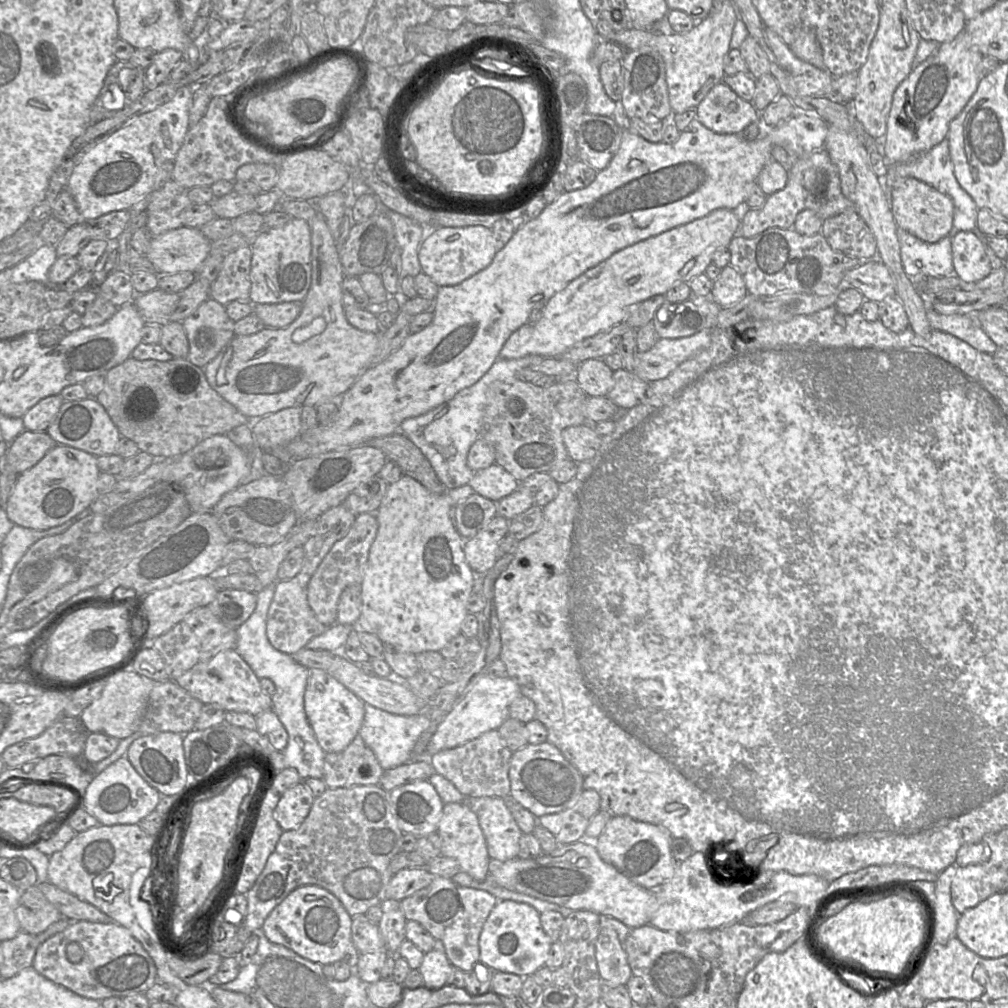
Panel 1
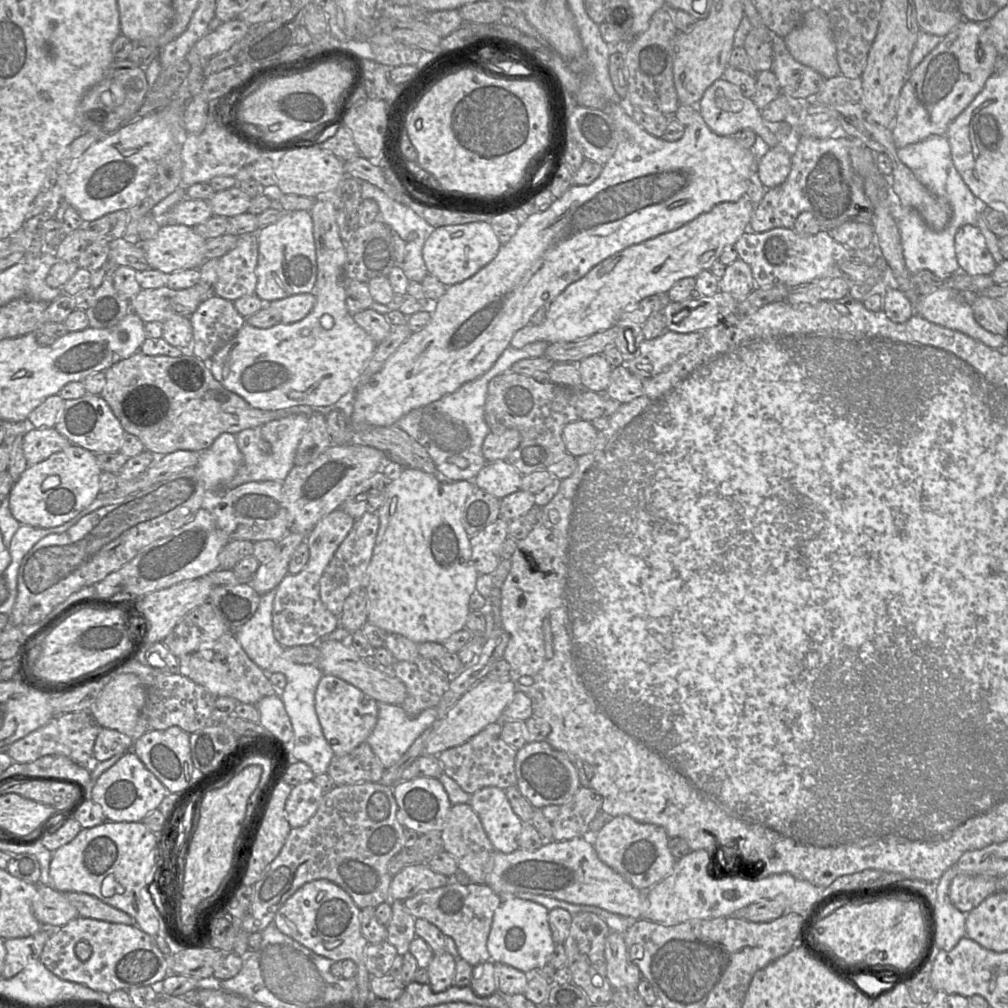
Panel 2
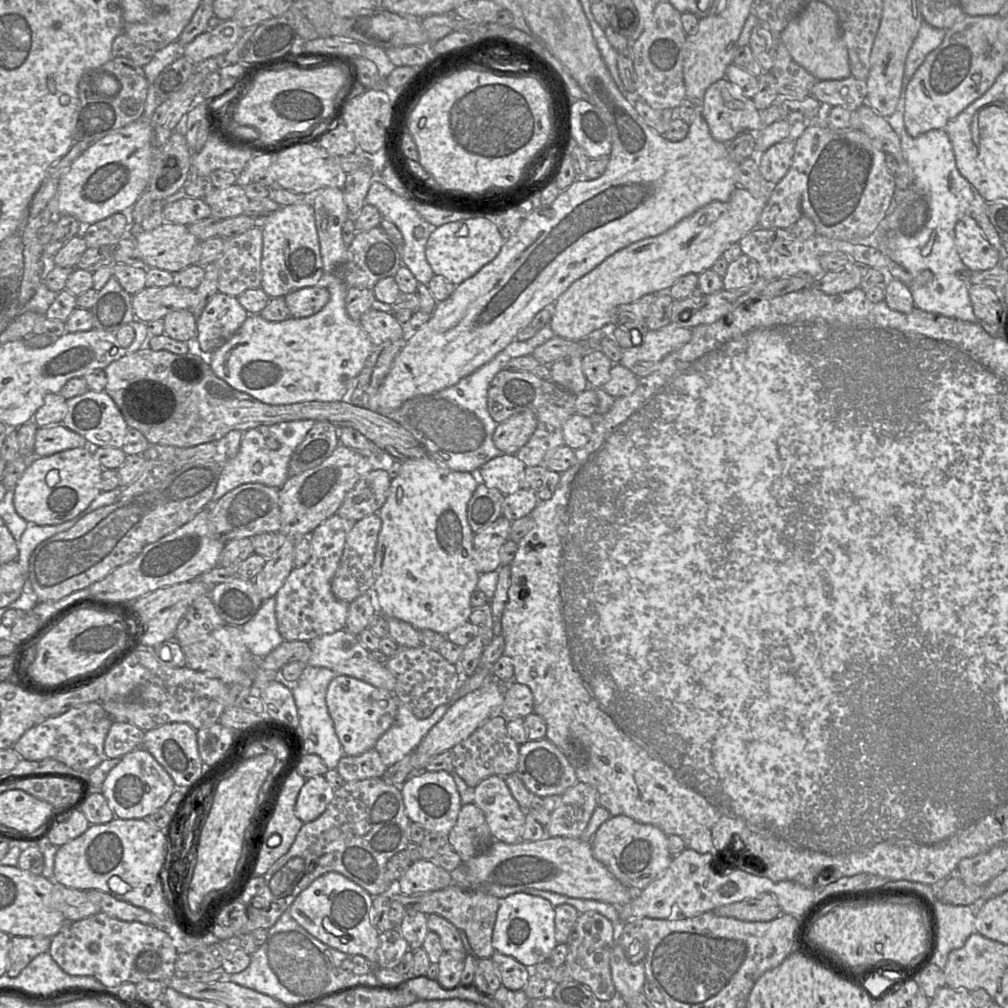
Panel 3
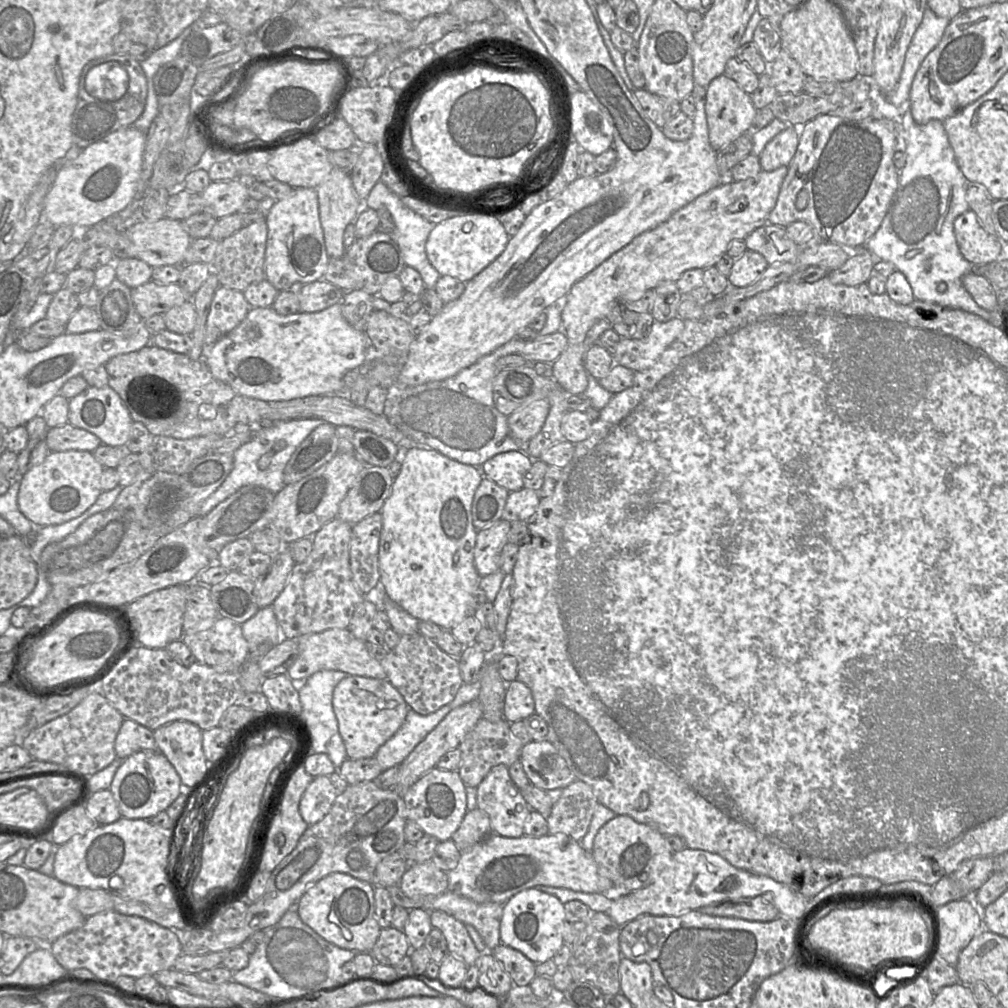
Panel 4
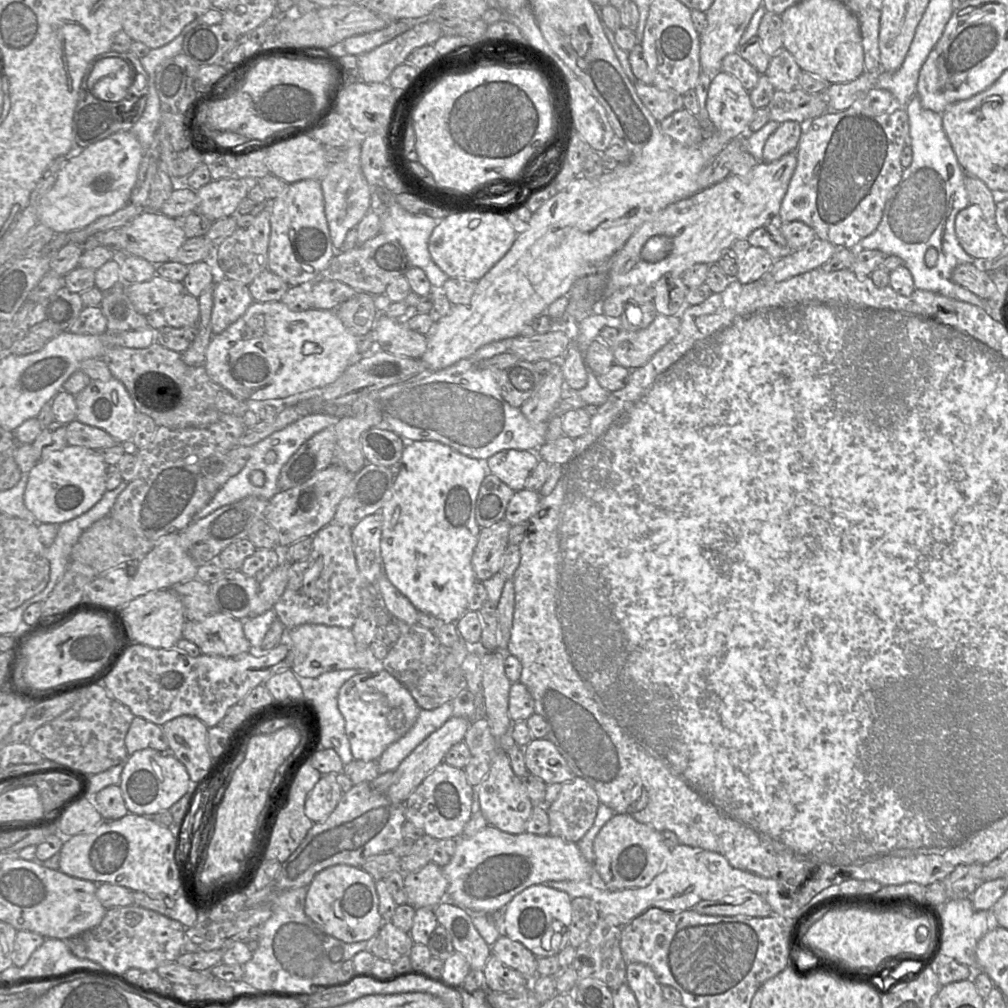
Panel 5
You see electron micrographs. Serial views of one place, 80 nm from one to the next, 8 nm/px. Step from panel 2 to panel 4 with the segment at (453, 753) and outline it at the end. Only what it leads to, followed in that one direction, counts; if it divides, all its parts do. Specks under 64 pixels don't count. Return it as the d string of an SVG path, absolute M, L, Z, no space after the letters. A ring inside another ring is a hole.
M482 717L459 745L461 761L458 773L466 786L477 788L490 770L503 764L510 767L520 760L523 744L510 731L510 724L505 719L492 722Z

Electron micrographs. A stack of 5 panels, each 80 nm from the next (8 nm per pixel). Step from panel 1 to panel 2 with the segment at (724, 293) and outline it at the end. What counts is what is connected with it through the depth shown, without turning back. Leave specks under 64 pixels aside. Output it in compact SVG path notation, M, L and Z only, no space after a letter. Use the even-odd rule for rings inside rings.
M741 259L726 266L724 275L719 279L719 291L730 294L736 301L743 301L756 288L751 267Z

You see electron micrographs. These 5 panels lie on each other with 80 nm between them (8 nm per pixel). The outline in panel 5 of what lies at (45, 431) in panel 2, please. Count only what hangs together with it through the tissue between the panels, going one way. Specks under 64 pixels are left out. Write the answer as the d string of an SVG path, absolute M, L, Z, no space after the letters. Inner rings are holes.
M76 419L66 425L66 440L67 445L83 446L97 451L120 444L106 431Z

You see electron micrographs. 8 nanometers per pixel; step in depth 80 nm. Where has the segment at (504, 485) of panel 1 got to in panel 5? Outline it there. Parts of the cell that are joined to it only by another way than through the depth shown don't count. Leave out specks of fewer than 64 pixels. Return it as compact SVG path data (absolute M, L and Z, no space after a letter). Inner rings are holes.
M503 450L487 459L490 472L513 491L525 489L525 483L539 461L534 451Z

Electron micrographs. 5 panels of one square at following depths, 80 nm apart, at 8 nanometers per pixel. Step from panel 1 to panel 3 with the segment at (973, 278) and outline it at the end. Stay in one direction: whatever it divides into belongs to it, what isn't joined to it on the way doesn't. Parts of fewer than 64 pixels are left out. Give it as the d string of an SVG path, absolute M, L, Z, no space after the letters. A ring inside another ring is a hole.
M972 215L961 218L955 225L957 252L970 272L991 269L1000 263L999 252L990 244Z

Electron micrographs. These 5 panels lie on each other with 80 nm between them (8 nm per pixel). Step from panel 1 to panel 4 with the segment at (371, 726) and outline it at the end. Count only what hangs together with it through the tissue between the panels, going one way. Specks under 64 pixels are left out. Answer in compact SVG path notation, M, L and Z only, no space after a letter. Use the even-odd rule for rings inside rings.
M449 704L429 715L420 715L409 709L399 730L377 750L375 756L382 771L400 766L451 710Z

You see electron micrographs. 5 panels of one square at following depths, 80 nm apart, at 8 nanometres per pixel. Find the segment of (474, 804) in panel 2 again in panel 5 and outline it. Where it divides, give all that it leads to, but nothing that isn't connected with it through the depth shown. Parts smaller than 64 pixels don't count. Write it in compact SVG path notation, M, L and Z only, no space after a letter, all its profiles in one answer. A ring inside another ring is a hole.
M498 749L489 772L476 788L480 812L489 825L509 834L526 832L526 823L530 818L534 804L530 800L521 778L512 770L507 752Z

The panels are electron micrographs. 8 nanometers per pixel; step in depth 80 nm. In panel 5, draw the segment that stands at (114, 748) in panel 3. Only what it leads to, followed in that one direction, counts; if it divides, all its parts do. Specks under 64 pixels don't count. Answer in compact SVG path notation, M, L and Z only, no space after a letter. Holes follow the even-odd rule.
M135 716L125 738L128 755L151 748L161 753L170 753L168 740L159 726L142 717Z

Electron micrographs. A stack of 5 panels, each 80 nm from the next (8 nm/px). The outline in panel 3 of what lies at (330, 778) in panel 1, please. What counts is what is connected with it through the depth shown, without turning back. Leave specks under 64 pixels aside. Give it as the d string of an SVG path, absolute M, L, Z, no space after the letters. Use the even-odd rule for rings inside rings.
M372 748L358 756L343 756L339 760L336 771L347 783L381 778L386 769L379 753Z

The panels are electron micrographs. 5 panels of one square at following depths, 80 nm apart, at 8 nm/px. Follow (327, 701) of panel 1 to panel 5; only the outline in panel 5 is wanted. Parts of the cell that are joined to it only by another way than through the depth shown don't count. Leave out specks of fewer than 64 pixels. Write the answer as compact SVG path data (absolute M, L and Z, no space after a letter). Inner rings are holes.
M386 670L361 672L348 679L338 693L338 708L345 720L345 732L355 760L377 761L383 751L401 738L415 723L420 707L410 692Z

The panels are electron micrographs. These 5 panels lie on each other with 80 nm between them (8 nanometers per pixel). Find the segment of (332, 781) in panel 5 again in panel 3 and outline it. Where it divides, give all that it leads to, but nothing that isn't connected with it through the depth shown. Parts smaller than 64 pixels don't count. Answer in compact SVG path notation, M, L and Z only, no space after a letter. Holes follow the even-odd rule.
M323 775L307 779L301 788L294 813L304 824L317 819L332 801L335 790Z

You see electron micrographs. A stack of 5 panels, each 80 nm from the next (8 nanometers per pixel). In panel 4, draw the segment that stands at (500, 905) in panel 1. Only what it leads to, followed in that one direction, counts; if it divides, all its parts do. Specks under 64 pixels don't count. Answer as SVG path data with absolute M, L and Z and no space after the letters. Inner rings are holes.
M536 888L523 890L503 904L500 941L523 953L533 963L543 963L552 959L564 944L562 936L564 918L564 904L556 896Z

